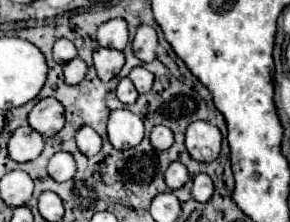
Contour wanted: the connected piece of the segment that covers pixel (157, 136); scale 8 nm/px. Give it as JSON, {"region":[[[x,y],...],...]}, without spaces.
{"region":[[[155,126],[151,130],[151,136],[149,136],[153,148],[157,150],[167,150],[171,144],[173,144],[173,132],[167,128],[167,126]]]}

